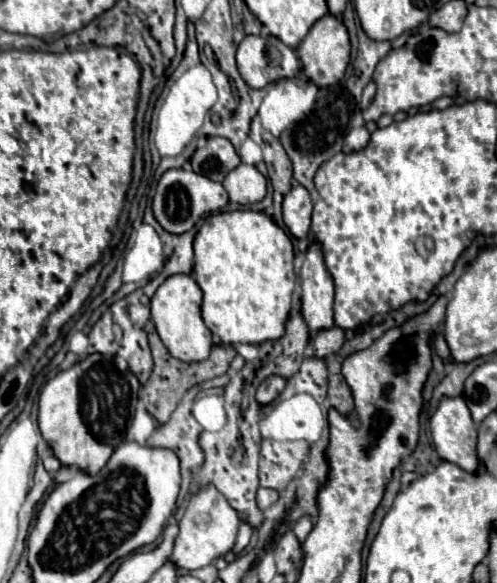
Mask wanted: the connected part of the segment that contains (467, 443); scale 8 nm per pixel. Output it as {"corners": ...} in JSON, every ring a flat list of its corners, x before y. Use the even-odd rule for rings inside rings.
{"corners":[[461,395,443,397,437,411,429,419,429,427,431,435,435,431,433,443,441,459,451,461,471,473,479,467,475,453,477,431]]}

